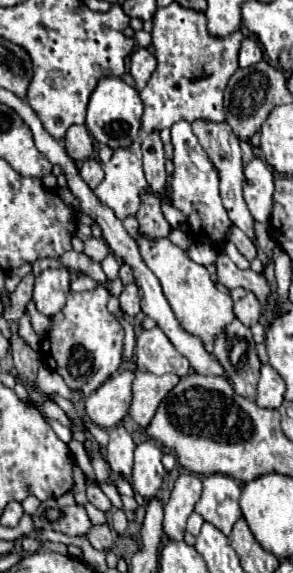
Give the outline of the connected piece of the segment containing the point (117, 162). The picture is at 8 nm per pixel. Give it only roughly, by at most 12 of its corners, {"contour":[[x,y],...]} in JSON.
{"contour":[[136,138],[104,164],[94,194],[120,220],[136,216],[148,188]]}

